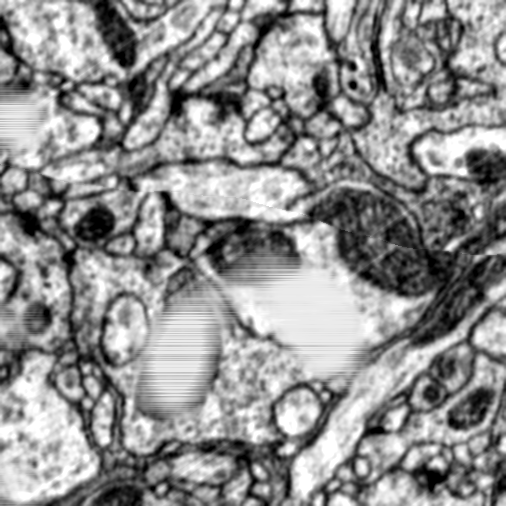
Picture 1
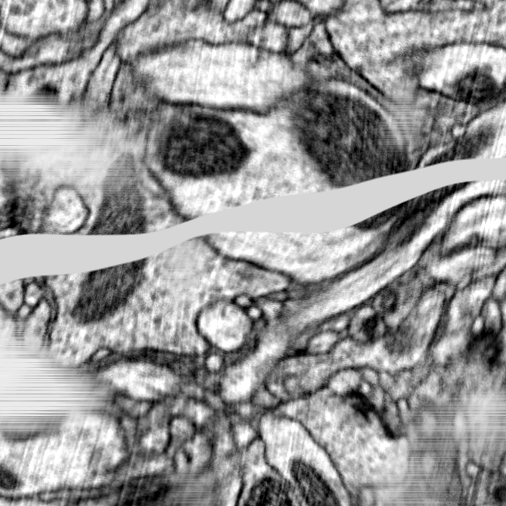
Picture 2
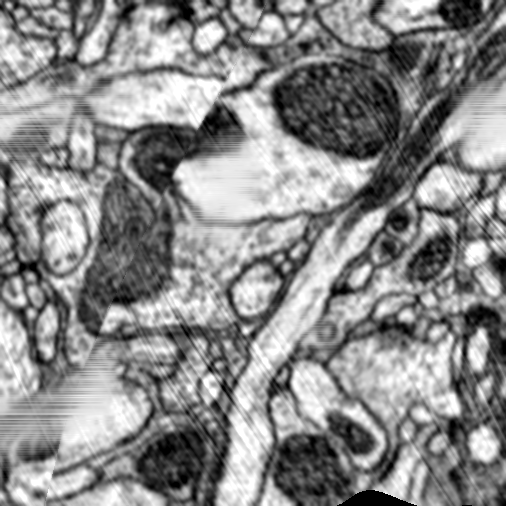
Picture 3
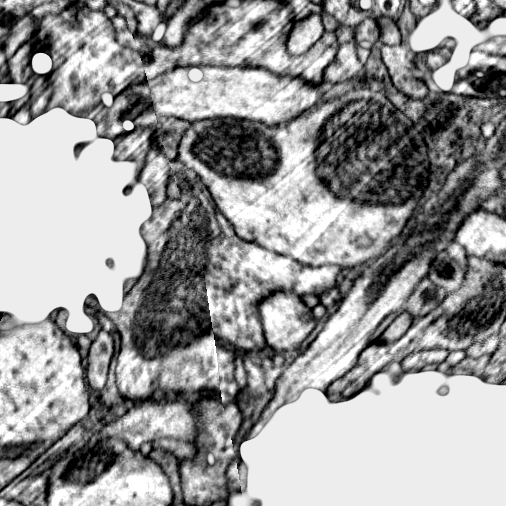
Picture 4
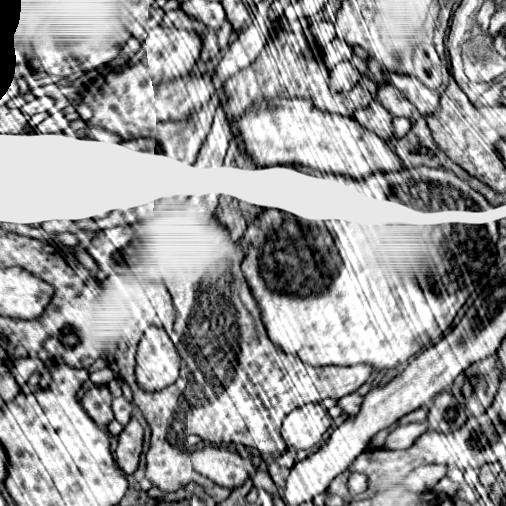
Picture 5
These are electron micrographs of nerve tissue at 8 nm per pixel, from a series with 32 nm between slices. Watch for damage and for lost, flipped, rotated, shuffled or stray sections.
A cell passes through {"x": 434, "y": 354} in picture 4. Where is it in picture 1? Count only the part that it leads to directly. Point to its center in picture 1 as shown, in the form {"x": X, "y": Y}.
{"x": 418, "y": 456}

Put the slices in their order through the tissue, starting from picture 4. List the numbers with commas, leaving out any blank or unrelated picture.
4, 3, 1, 5, 2

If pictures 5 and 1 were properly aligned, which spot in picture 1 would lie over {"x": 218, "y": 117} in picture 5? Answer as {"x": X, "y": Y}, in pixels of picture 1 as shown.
{"x": 124, "y": 179}

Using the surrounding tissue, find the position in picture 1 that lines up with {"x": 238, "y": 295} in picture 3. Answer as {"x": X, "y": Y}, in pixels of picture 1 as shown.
{"x": 280, "y": 412}

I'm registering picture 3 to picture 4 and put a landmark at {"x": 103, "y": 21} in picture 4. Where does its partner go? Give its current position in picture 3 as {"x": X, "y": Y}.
{"x": 4, "y": 17}

